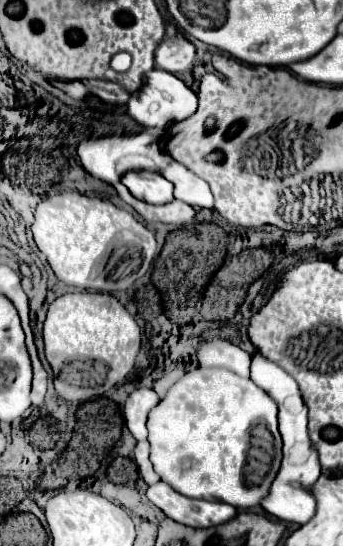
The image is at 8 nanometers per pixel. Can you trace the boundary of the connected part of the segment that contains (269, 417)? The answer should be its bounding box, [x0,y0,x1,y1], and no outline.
[148,368,282,510]

